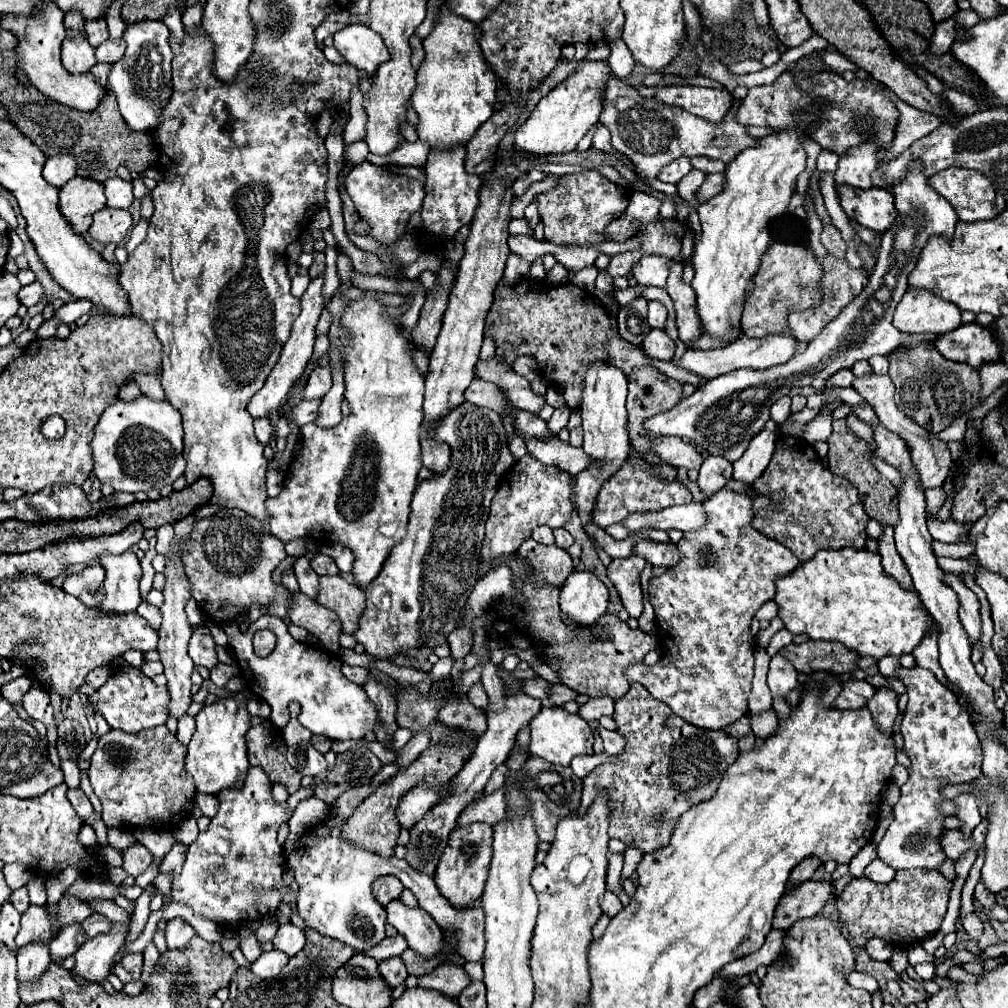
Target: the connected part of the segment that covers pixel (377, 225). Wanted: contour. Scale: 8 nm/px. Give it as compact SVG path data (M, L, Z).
M369 162L349 172L349 176L345 178L345 190L351 196L359 216L371 222L371 238L385 246L397 242L405 234L409 216L421 208L425 198L423 184L419 180L409 178L403 170L387 174L383 168L373 166Z

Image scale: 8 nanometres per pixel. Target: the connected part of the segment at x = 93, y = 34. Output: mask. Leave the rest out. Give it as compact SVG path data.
M97 18L97 20L87 20L85 22L85 32L87 32L87 38L89 38L89 44L93 48L97 48L99 44L103 44L109 34L107 34L107 24L103 18Z

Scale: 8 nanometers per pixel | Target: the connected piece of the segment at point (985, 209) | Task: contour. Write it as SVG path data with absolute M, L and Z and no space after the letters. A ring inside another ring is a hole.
M951 166L933 176L929 184L951 202L963 222L989 220L999 214L995 210L995 188L981 172Z

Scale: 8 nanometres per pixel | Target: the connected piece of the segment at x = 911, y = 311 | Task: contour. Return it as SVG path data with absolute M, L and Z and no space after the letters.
M909 290L895 310L893 326L907 334L947 334L961 326L961 310L929 292Z

